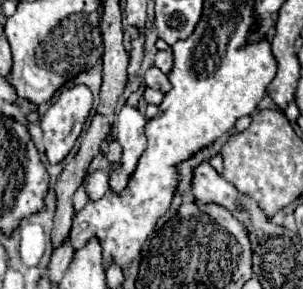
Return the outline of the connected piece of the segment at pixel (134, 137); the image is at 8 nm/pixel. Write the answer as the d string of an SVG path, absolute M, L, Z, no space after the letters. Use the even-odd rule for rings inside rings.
M128 103L120 109L118 113L118 133L116 139L120 141L124 153L122 153L122 167L110 177L110 187L114 191L120 191L126 187L130 173L136 169L136 163L140 155L146 149L146 135L144 135L144 125L146 117L136 109L130 107Z

